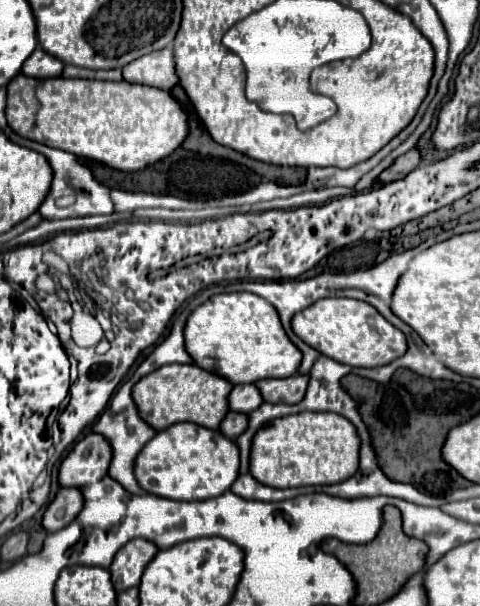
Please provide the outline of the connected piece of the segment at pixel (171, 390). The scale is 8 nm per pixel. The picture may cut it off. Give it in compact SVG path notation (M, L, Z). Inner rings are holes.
M164 365L150 375L142 377L132 387L132 399L138 415L156 431L162 431L174 423L192 421L206 425L206 429L218 429L222 417L228 413L228 393L232 385L216 373L206 373L196 365Z

